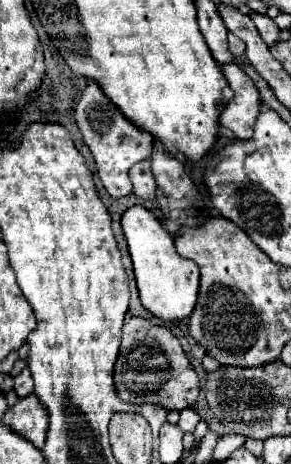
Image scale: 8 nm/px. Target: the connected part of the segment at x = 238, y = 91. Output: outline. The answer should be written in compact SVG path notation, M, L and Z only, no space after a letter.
M223 64L221 66L231 90L233 98L223 106L219 114L219 124L229 128L237 138L251 138L253 124L259 114L259 92L253 80L241 70L239 64Z

